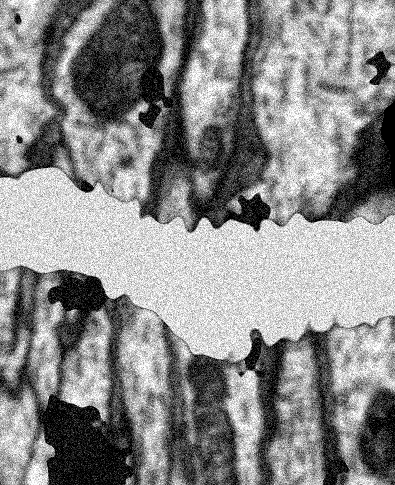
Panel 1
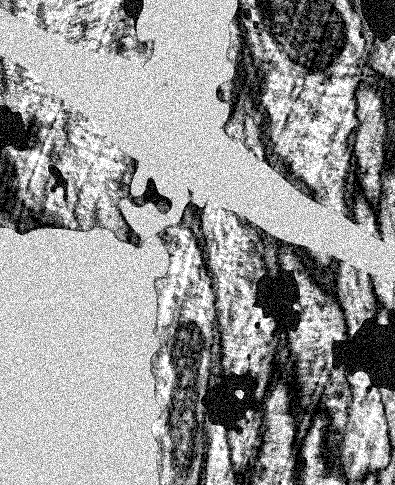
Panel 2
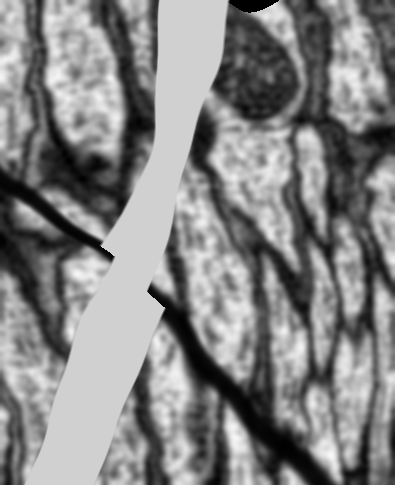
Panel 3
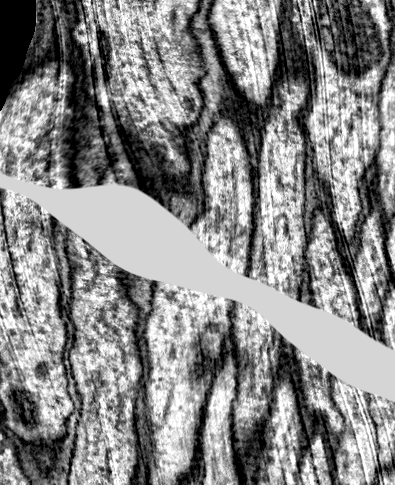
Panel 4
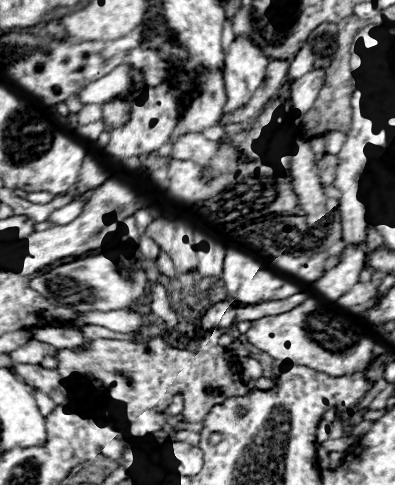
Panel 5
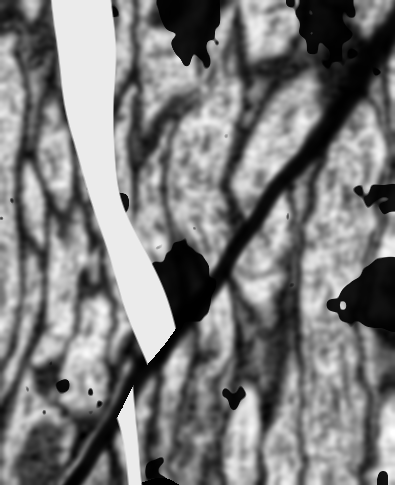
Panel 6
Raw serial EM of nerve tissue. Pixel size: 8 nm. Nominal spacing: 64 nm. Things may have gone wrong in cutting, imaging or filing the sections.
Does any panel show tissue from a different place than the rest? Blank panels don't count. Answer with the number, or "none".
5

